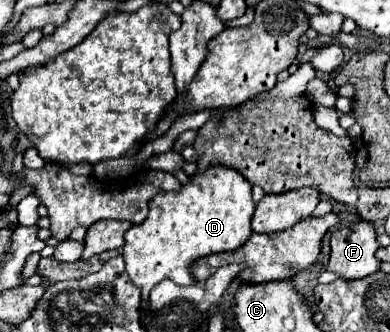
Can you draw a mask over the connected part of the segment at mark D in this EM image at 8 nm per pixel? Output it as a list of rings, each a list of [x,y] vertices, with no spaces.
[[[212,166],[204,174],[196,170],[178,192],[160,192],[152,198],[148,218],[124,234],[126,244],[122,246],[126,272],[142,288],[142,308],[148,306],[150,290],[164,278],[180,286],[190,286],[194,280],[190,266],[196,258],[236,250],[250,238],[250,220],[254,214],[250,190],[250,182],[240,178],[236,170]]]

